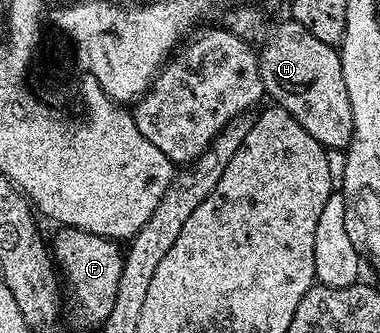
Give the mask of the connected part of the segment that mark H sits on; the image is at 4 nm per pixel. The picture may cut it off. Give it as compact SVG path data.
M292 17L286 18L259 47L259 69L265 94L276 106L287 109L315 141L327 149L344 149L353 136L351 100L343 82L340 50L332 43L319 41Z

